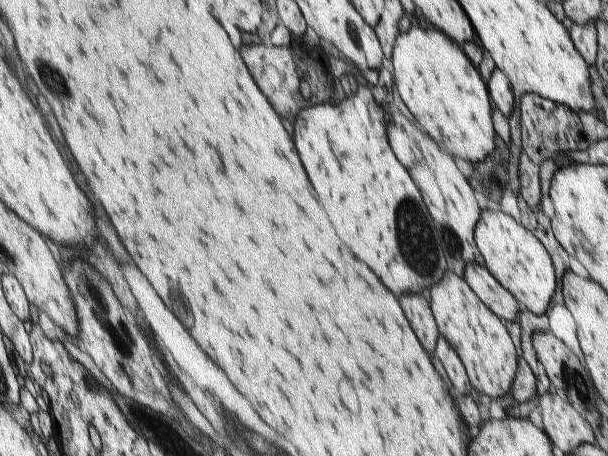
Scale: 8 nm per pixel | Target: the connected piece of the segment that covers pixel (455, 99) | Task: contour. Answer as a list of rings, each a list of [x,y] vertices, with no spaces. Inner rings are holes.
[[[410,26],[406,33],[398,33],[391,52],[393,66],[393,83],[400,100],[412,114],[416,124],[443,150],[453,158],[471,163],[484,161],[494,150],[494,130],[490,122],[490,100],[482,78],[476,68],[468,62],[468,58],[460,52],[460,48],[444,36],[438,29],[421,30]]]

